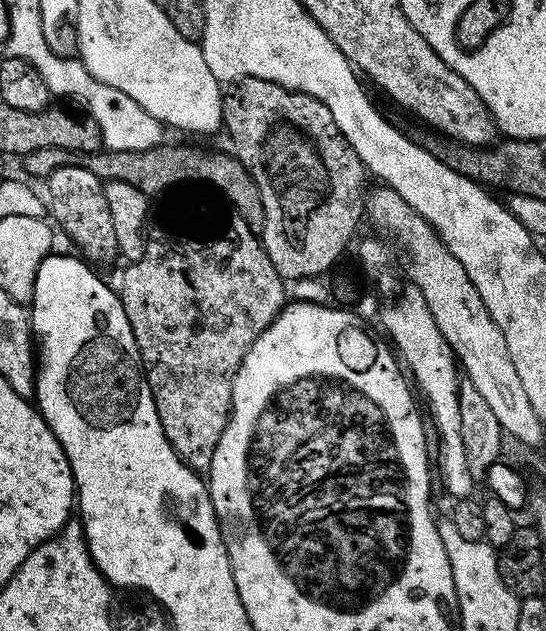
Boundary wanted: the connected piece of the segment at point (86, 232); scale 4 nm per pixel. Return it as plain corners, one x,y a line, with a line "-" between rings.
78,165
54,169
54,173
50,173
46,180
46,207
50,212
51,222
57,228
60,226
76,242
75,250
93,264
117,258
118,255
114,217
110,217
110,205
106,203
104,185
105,180
90,173
90,169

